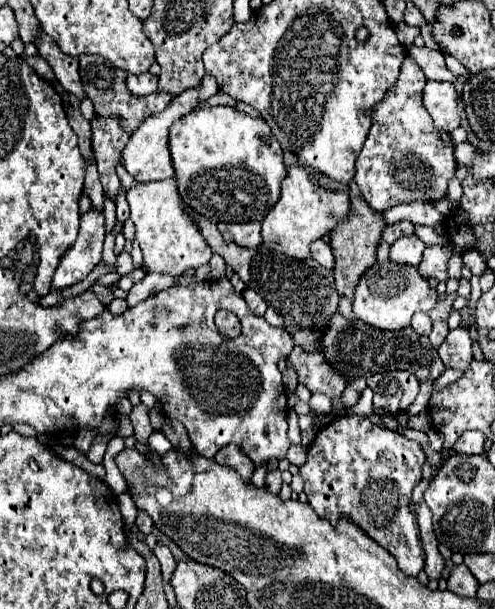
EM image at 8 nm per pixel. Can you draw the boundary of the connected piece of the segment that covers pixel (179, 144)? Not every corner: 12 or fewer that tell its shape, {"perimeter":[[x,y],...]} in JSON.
{"perimeter":[[197,108],[169,130],[183,202],[263,220],[287,176],[267,122]]}

